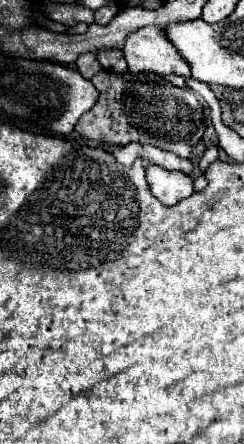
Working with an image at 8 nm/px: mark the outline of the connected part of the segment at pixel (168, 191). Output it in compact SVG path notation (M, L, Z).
M148 166L146 170L146 180L150 184L152 194L164 204L164 206L174 206L182 198L188 198L194 188L192 188L192 178L182 174L182 172L170 172L162 166Z

